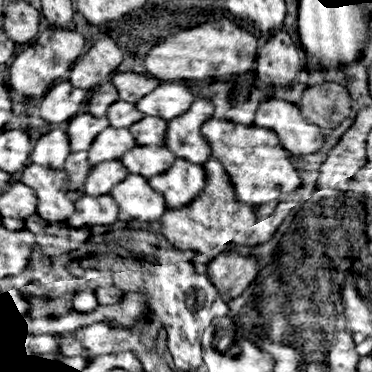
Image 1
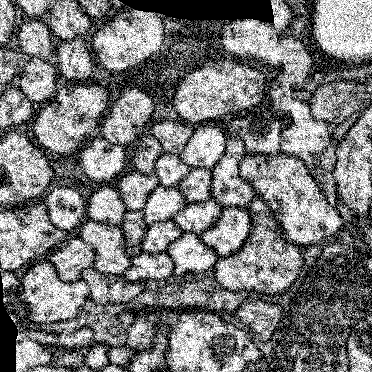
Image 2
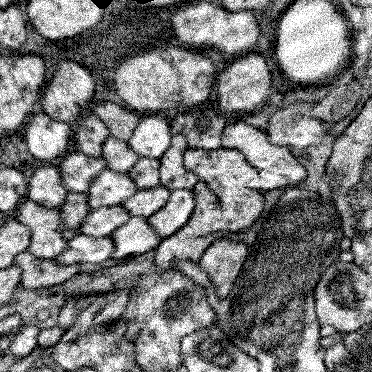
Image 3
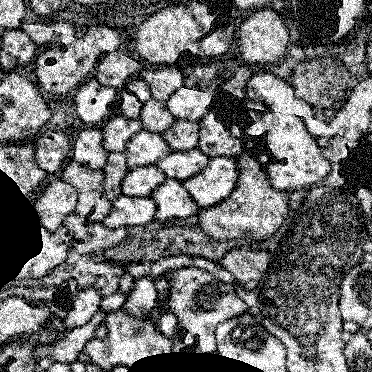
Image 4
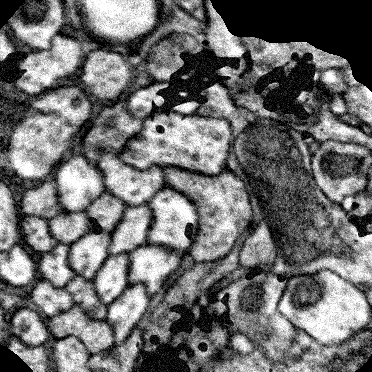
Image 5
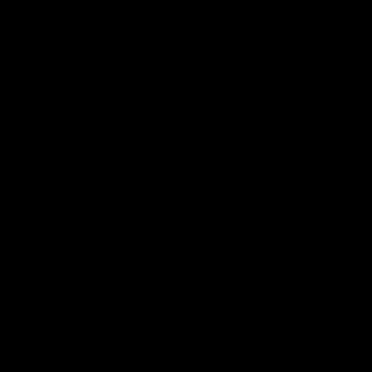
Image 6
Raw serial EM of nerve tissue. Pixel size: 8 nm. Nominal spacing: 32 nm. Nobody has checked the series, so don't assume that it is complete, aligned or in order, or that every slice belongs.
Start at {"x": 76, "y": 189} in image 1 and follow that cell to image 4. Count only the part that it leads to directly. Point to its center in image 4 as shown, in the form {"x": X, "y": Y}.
{"x": 116, "y": 170}

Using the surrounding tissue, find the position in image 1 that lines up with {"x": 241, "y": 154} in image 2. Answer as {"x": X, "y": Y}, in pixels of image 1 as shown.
{"x": 206, "y": 117}

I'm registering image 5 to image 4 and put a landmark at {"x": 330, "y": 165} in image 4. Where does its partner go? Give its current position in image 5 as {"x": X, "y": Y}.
{"x": 226, "y": 119}

